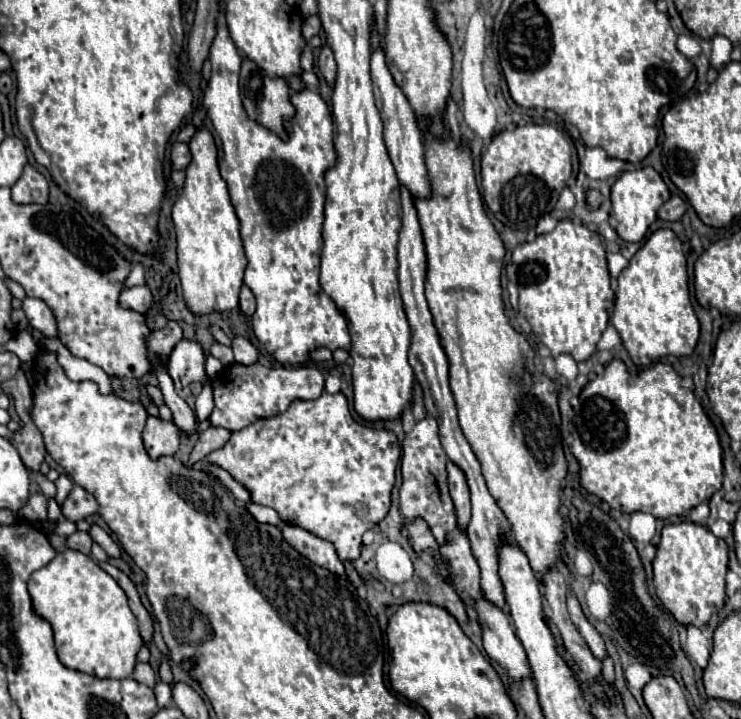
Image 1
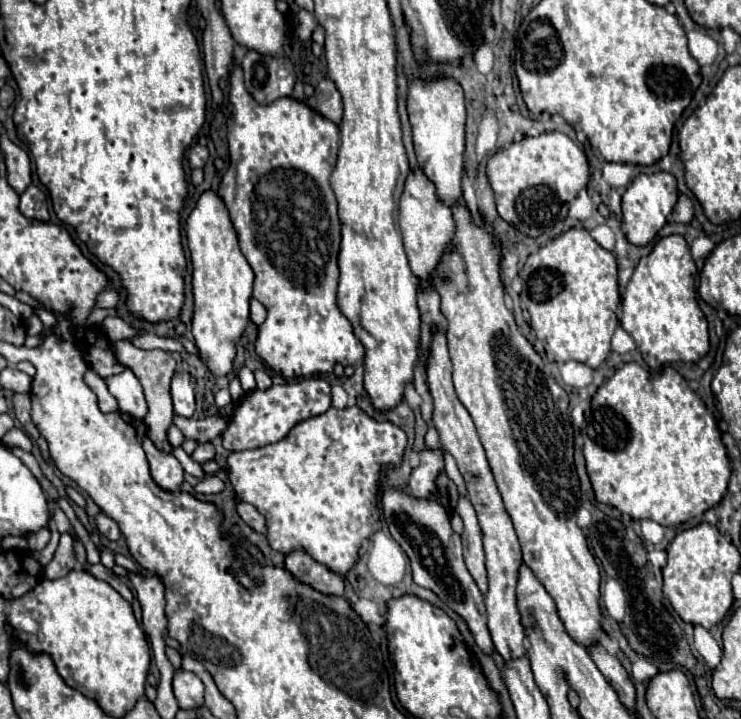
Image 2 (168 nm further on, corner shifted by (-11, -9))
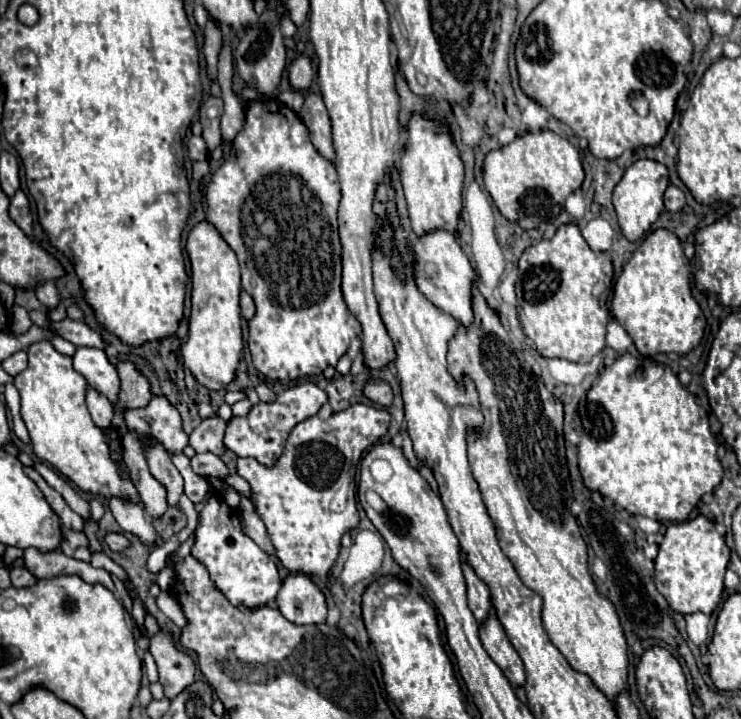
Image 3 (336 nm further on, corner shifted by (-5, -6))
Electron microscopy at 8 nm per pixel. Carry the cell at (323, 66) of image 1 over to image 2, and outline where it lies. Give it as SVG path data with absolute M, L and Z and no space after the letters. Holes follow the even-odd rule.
M325 77L317 89L315 95L307 101L317 113L321 113L323 117L335 121L339 125L341 117L343 117L343 101L341 101L341 93L337 91L337 87L333 85L333 81L329 77Z

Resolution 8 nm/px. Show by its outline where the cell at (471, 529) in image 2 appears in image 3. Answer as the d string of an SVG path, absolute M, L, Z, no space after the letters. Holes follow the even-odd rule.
M463 562L463 574L465 574L465 580L467 580L467 602L469 602L469 610L473 612L475 620L479 624L483 624L489 618L489 610L491 610L489 590L477 578L477 574L473 572L473 568L469 568L465 562Z

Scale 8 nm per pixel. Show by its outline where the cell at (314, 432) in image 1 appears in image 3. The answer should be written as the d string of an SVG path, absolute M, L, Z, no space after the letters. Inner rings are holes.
M355 404L343 412L337 412L337 414L331 414L327 420L319 420L317 416L311 416L307 418L305 422L297 424L291 434L289 434L289 440L287 440L287 446L281 454L281 458L277 460L277 464L273 468L267 468L267 466L261 466L257 460L253 458L239 458L237 460L237 472L239 476L243 476L249 484L251 484L251 490L253 490L253 502L255 502L255 510L257 514L261 516L261 520L265 522L267 526L267 532L269 532L269 538L275 546L275 554L277 558L281 560L281 564L293 572L293 574L305 574L305 576L311 576L311 578L325 578L333 566L333 562L337 560L337 554L339 554L339 548L341 548L341 536L345 532L349 532L351 528L355 528L359 524L359 512L357 512L357 504L355 504L355 470L357 470L357 462L361 460L361 454L371 446L375 444L385 432L387 432L387 426L389 426L389 412L383 410L383 408L375 408L375 406L365 406L365 404Z

